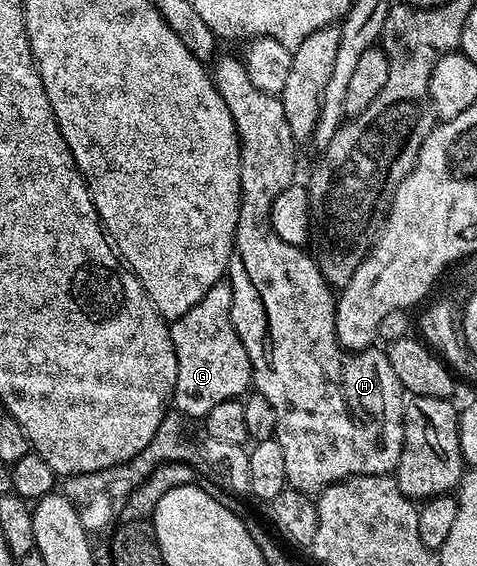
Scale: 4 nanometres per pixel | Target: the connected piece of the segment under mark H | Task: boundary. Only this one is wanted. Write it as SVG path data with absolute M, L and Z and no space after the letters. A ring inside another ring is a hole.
M226 54L222 59L219 57L212 66L212 77L214 79L214 87L220 92L220 96L224 100L224 104L228 104L228 112L232 112L232 120L236 124L236 132L238 133L238 143L240 144L240 216L236 220L236 232L234 233L234 253L230 256L230 264L228 267L228 281L232 288L232 324L236 328L236 332L240 336L240 340L244 344L244 348L248 352L248 360L250 361L250 372L252 375L252 386L257 393L264 396L264 400L268 400L268 404L272 404L272 408L276 411L276 428L274 429L277 442L280 446L280 451L284 454L284 466L283 472L285 474L285 481L288 483L289 489L292 490L304 490L307 492L321 492L330 485L334 485L337 482L345 482L346 479L360 476L372 476L373 474L393 475L398 469L398 461L400 460L400 452L402 451L402 445L404 444L404 424L402 423L402 411L404 409L404 391L400 380L396 380L396 372L392 372L392 364L388 360L385 349L371 348L368 350L356 350L348 351L342 349L342 345L338 342L336 336L336 320L334 319L334 303L336 301L336 294L333 290L331 283L327 282L326 277L320 272L317 262L303 247L293 246L288 244L284 240L280 240L280 236L276 236L276 232L272 228L270 223L270 213L272 212L272 204L276 200L276 196L280 196L280 192L284 192L284 188L288 188L295 181L294 178L294 149L296 149L296 143L292 136L292 130L288 128L288 116L284 116L284 104L282 103L279 95L269 95L268 92L260 92L259 88L248 78L248 72L246 71L245 64L242 60L234 59L232 55Z

